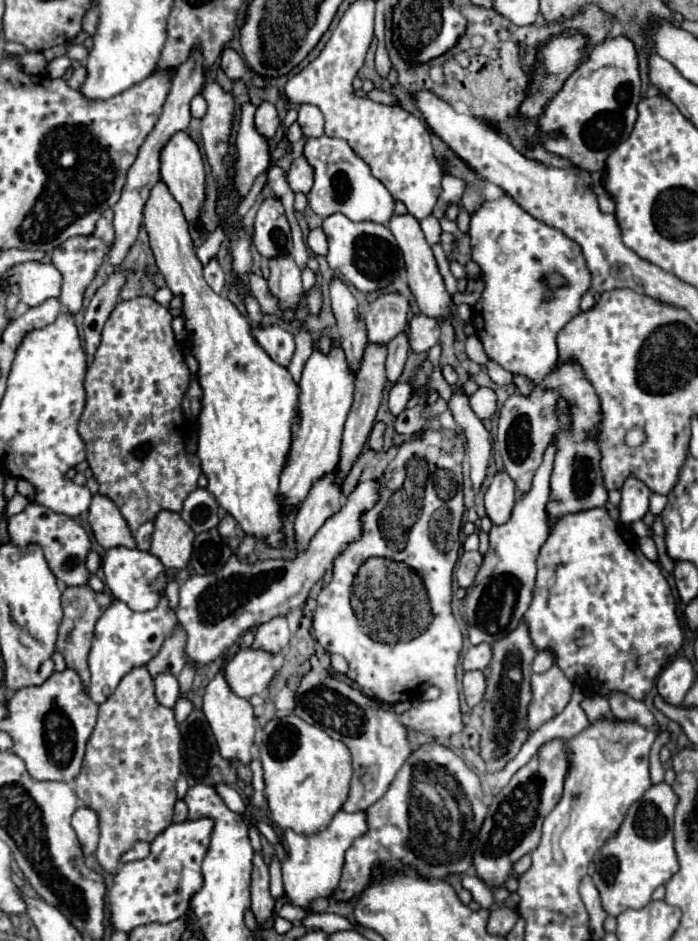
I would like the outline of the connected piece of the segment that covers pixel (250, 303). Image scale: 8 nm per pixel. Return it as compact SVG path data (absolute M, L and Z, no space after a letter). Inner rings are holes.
M250 292L246 294L246 310L248 310L248 318L250 318L250 322L254 324L254 326L258 326L260 324L260 306L258 306L258 302L250 296Z

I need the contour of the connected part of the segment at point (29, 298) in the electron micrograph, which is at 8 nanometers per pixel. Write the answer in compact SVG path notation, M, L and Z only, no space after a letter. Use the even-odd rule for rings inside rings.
M24 262L8 270L8 280L20 286L22 300L38 306L48 298L58 298L62 276L50 262Z

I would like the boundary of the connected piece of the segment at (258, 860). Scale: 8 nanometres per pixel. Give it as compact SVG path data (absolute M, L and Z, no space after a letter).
M254 852L254 870L252 870L252 912L262 924L274 908L274 900L268 892L268 866L260 852Z

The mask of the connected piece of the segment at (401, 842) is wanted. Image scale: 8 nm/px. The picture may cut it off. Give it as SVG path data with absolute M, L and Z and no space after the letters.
M432 742L410 754L386 794L368 808L368 832L354 840L346 852L336 900L350 900L360 894L376 866L414 866L426 878L446 878L452 872L466 872L472 866L472 852L478 830L486 818L478 776L450 748Z

